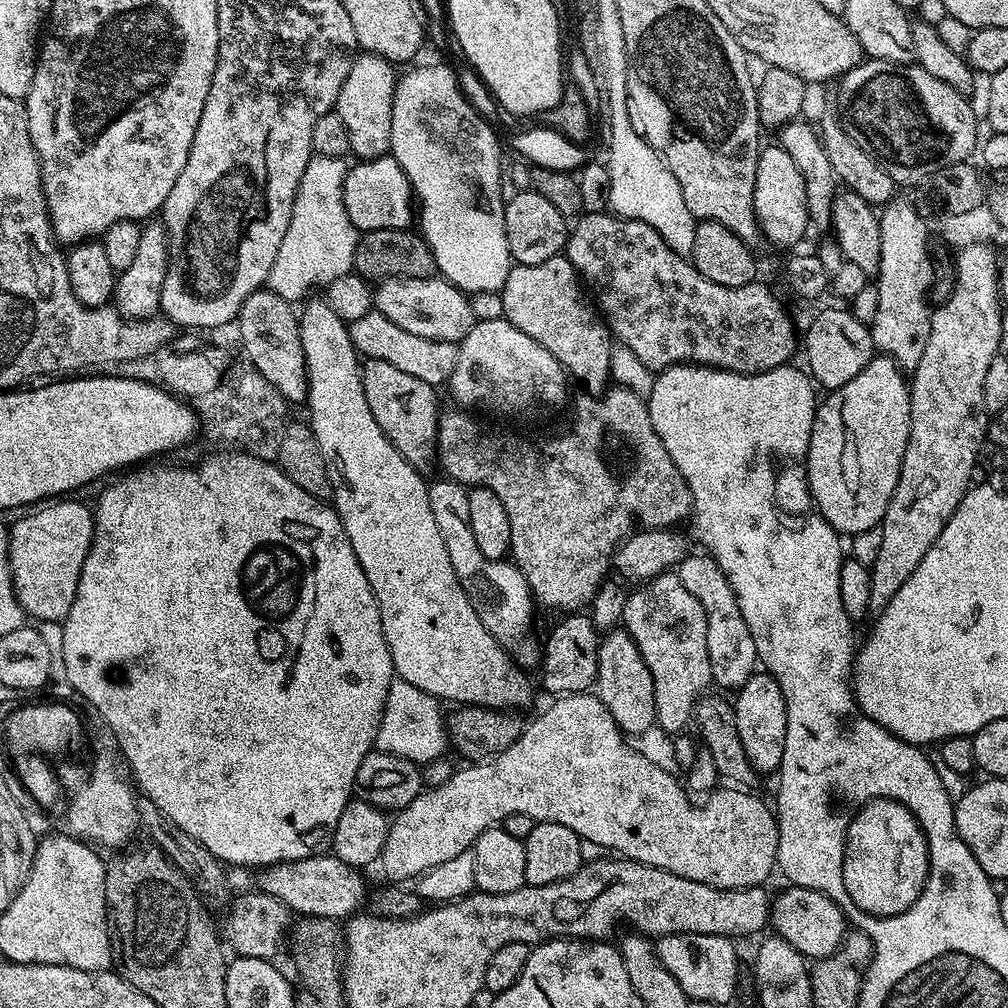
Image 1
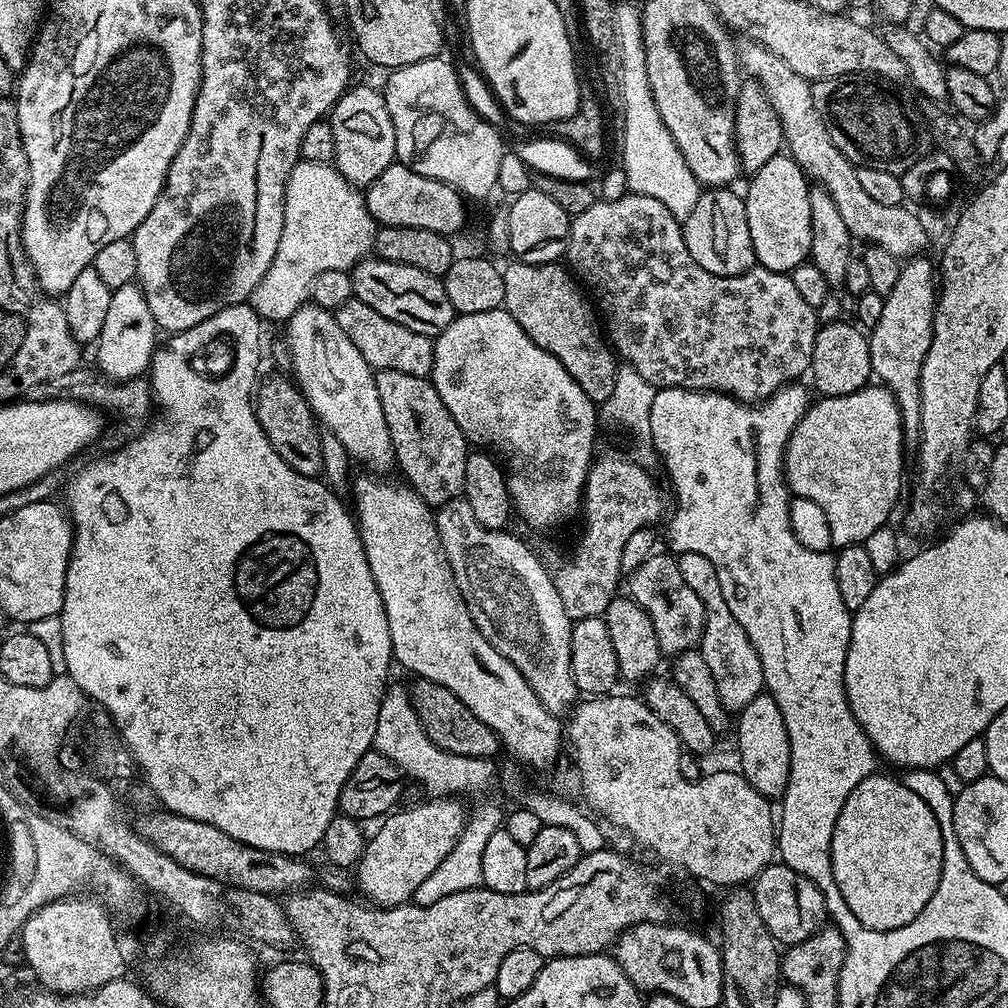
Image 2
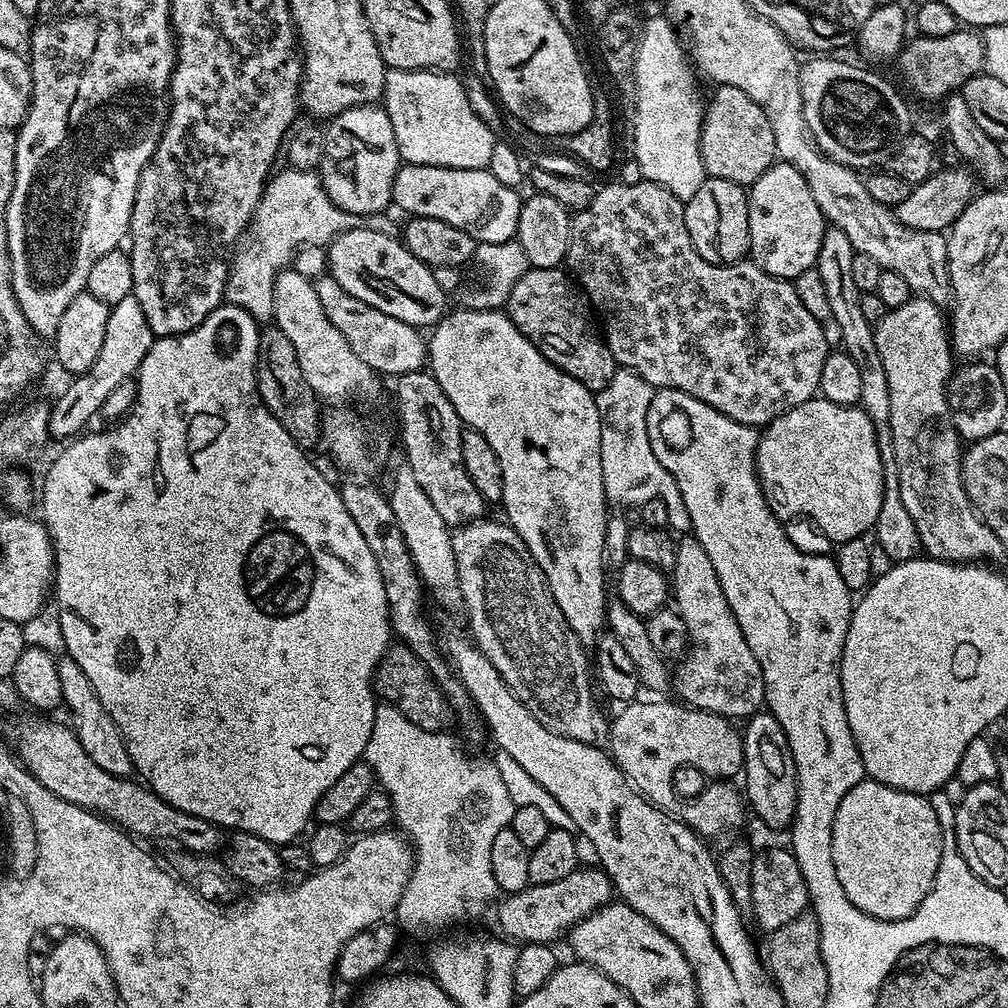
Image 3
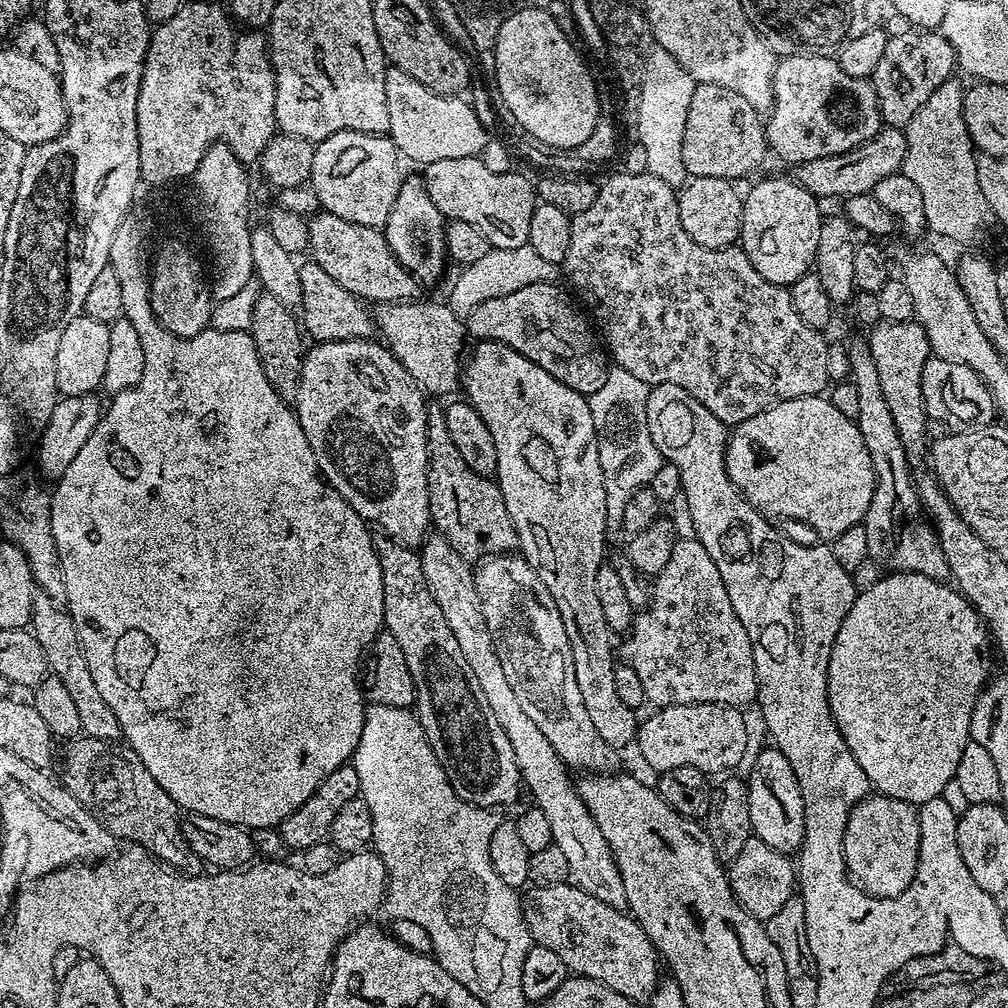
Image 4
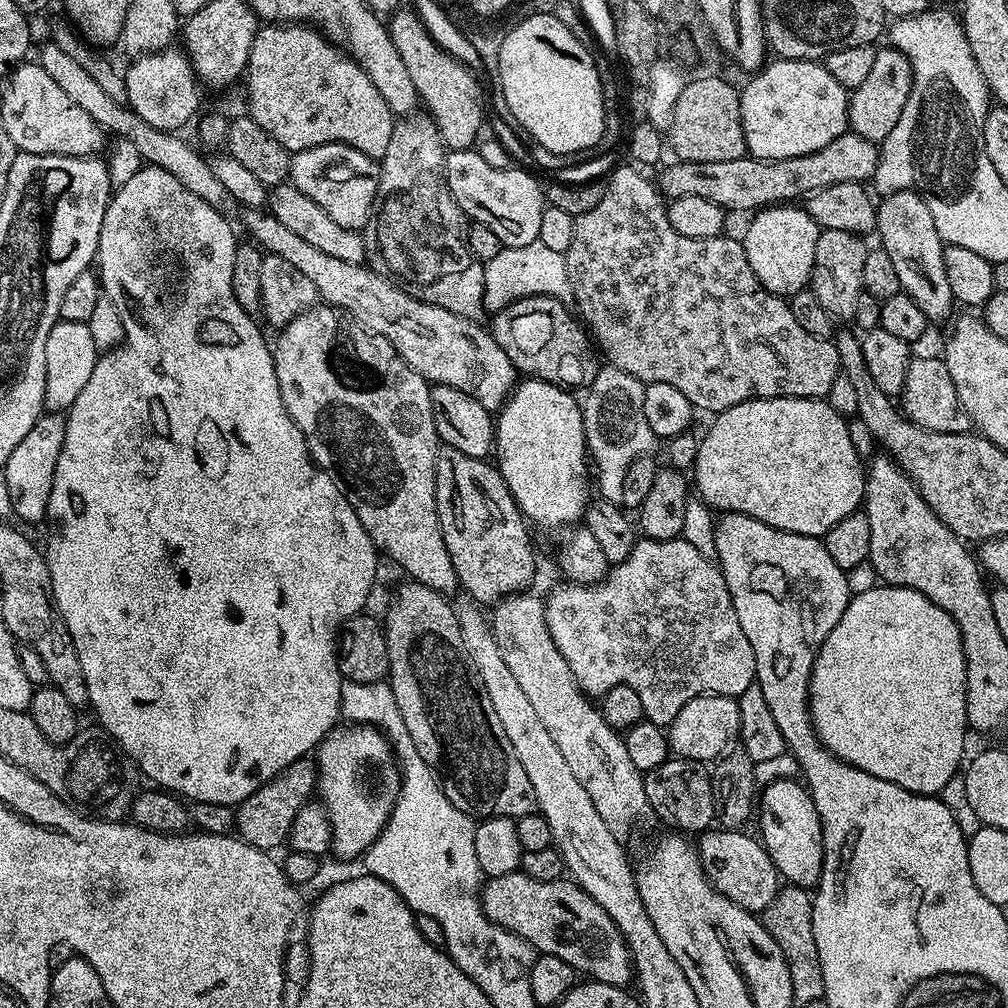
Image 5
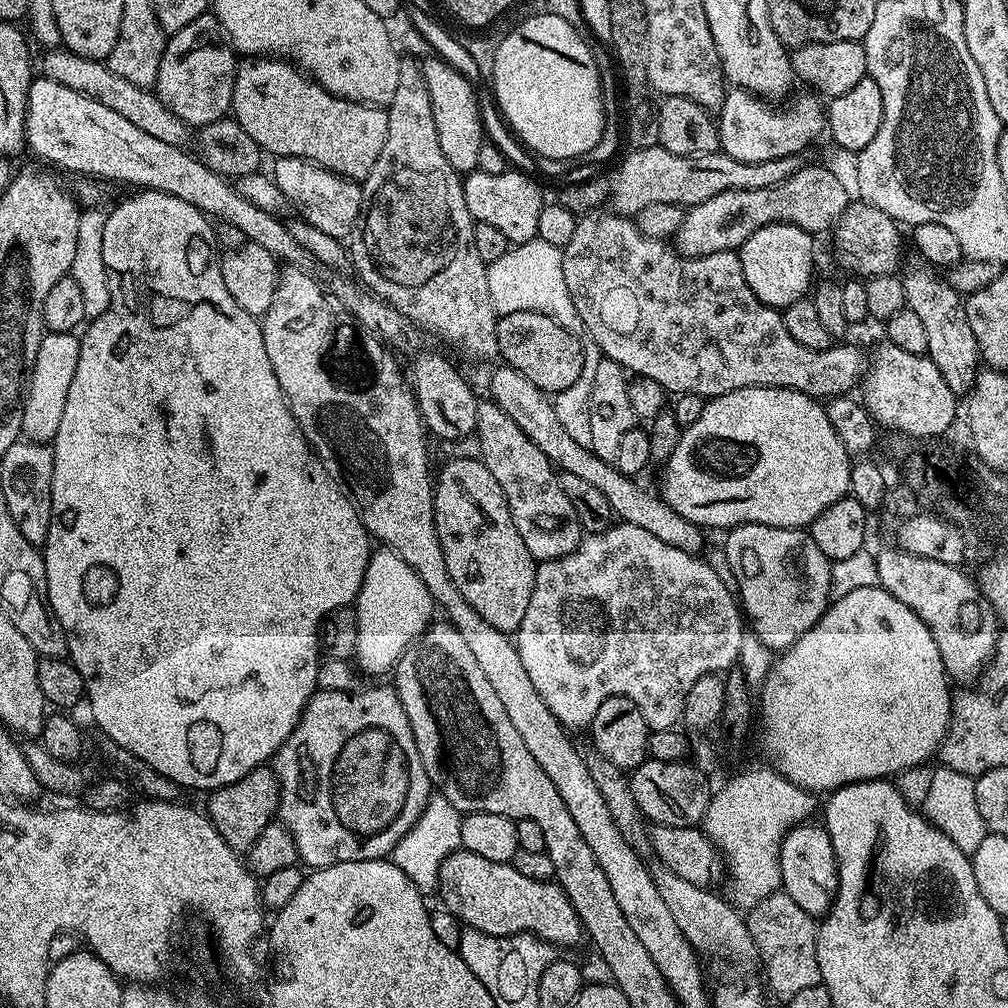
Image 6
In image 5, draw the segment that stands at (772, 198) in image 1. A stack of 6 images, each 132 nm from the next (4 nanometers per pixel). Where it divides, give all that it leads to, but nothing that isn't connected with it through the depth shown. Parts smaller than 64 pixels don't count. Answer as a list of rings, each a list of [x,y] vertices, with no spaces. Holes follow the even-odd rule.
[[[785,202],[759,209],[749,220],[752,221],[742,233],[742,239],[746,262],[750,262],[754,278],[758,278],[758,282],[762,282],[762,286],[766,286],[766,290],[775,296],[791,298],[794,294],[805,291],[809,287],[814,254],[822,231],[814,218],[810,218],[807,207]]]

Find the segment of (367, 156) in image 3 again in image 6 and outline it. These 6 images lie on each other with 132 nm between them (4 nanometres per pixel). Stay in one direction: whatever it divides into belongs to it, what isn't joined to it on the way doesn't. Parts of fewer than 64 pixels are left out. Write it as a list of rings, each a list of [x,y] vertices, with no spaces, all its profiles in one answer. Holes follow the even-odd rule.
[[[293,156],[275,157],[273,168],[270,168],[272,181],[286,194],[289,205],[297,208],[299,215],[310,226],[322,230],[322,234],[330,234],[330,238],[343,241],[356,231],[360,220],[362,198],[364,193],[361,185],[345,176],[339,176],[329,168],[318,166],[309,160]]]

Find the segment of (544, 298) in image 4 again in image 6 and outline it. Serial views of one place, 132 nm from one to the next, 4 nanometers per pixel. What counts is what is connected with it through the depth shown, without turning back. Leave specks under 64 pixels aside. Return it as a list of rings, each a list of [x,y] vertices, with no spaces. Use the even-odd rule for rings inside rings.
[[[515,312],[500,316],[496,322],[498,356],[507,367],[518,370],[543,392],[555,394],[566,390],[582,374],[584,355],[580,339],[558,326],[554,318],[537,312]]]

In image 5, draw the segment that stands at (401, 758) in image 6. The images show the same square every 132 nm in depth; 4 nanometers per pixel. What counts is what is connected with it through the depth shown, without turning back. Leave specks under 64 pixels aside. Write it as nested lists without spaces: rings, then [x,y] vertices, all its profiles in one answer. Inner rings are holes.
[[[349,723],[348,728],[337,726],[320,742],[314,752],[316,765],[316,792],[319,803],[323,804],[326,814],[330,818],[332,827],[331,851],[337,852],[344,860],[363,857],[368,847],[376,841],[378,834],[386,826],[392,813],[394,803],[394,788],[388,785],[388,771],[393,771],[394,753],[388,737],[378,728],[370,724]]]

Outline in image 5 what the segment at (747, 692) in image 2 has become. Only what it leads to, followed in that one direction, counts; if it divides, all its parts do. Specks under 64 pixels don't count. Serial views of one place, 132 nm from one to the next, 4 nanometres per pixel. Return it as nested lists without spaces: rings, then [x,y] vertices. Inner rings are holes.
[[[683,538],[637,539],[626,560],[611,565],[607,576],[597,584],[560,583],[564,584],[544,600],[546,626],[576,684],[589,697],[602,698],[619,684],[630,686],[642,701],[644,720],[667,726],[690,698],[737,698],[756,679],[754,650],[750,650],[738,614],[734,614],[734,602],[723,572]]]

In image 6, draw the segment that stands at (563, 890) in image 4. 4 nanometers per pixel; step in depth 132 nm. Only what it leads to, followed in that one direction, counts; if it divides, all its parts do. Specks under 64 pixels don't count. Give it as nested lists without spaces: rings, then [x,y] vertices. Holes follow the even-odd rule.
[[[453,850],[438,864],[438,892],[443,907],[460,920],[461,925],[476,928],[487,936],[527,934],[544,940],[557,949],[572,948],[582,937],[580,915],[559,884],[534,882],[514,870],[511,862],[489,862],[479,854]]]

